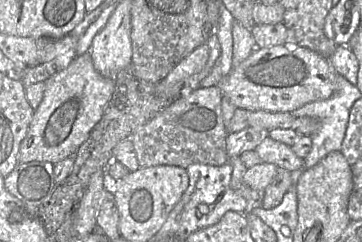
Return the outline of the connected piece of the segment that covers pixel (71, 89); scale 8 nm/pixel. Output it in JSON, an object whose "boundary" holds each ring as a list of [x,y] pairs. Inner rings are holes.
{"boundary":[[[89,52],[76,56],[66,68],[44,82],[42,101],[34,109],[27,134],[19,147],[19,162],[49,161],[55,164],[74,156],[101,119],[116,85],[115,79],[105,77],[95,69]]]}

